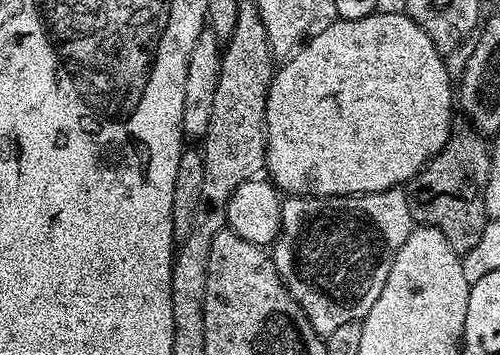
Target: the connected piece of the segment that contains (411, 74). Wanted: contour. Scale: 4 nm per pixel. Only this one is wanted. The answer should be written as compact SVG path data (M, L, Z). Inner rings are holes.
M406 16L402 21L369 21L368 18L360 19L357 23L330 23L325 26L326 33L322 33L318 37L318 41L311 40L309 42L310 49L303 48L301 50L302 57L294 55L285 63L279 64L276 69L276 79L270 85L270 104L268 106L268 177L271 182L283 194L286 195L353 195L356 193L375 193L376 191L384 191L391 187L405 186L407 180L414 176L415 172L422 168L423 164L430 160L431 156L438 153L446 146L446 138L452 132L452 124L450 120L454 117L454 109L456 113L456 89L452 84L450 86L451 74L448 72L448 65L440 56L438 48L430 42L428 35L422 32L420 26L415 25L411 17Z

